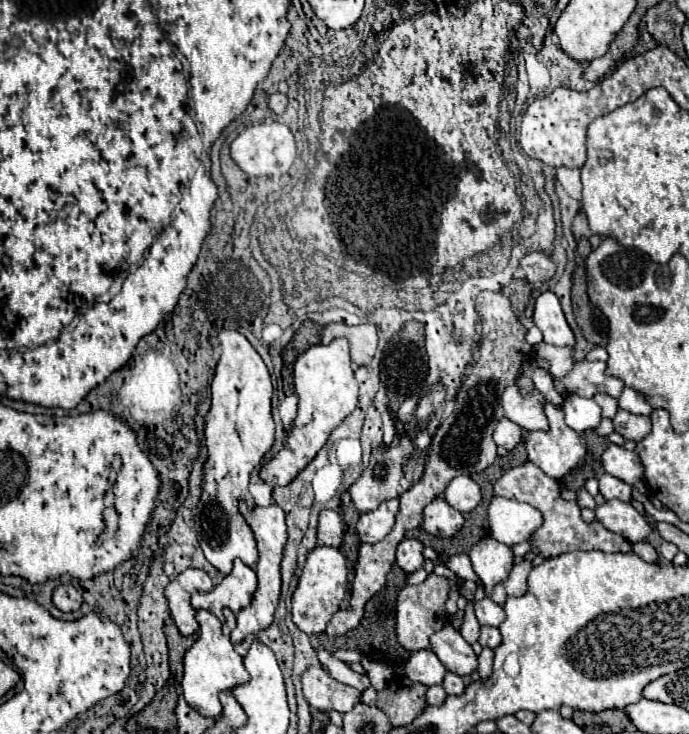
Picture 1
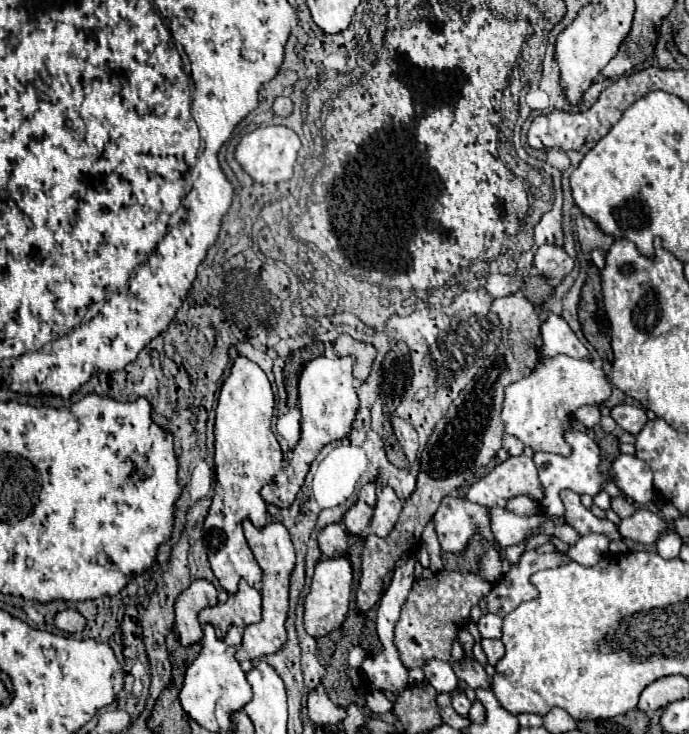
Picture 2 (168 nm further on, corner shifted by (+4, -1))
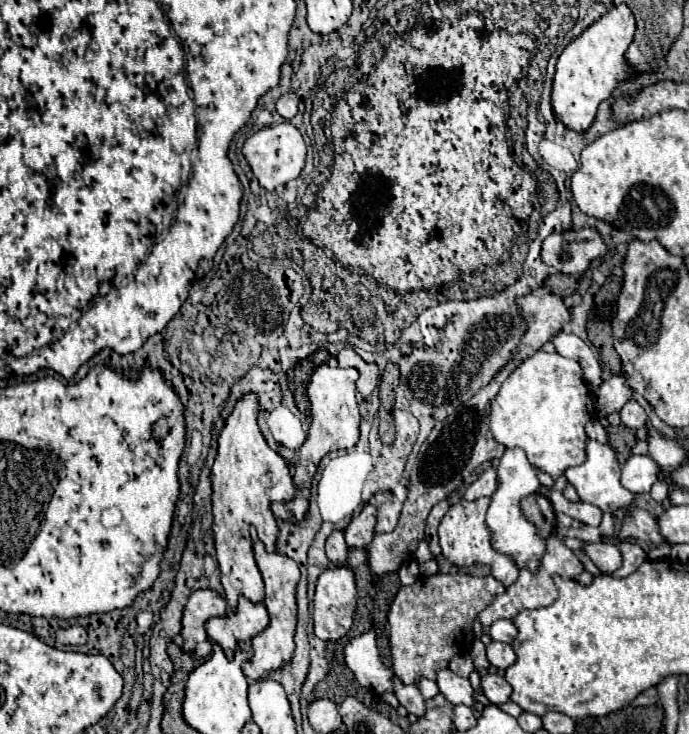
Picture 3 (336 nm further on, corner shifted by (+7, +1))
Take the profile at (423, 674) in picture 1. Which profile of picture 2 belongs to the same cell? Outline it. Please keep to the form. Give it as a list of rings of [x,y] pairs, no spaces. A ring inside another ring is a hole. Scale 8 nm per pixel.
[[[430,660],[424,666],[426,680],[430,686],[436,688],[436,692],[454,692],[458,688],[458,678],[448,662],[442,660]]]

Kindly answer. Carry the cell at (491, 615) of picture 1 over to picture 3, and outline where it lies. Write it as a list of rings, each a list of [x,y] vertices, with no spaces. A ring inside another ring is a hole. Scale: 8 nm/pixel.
[[[495,620],[491,626],[489,626],[489,636],[497,642],[505,642],[505,644],[511,644],[513,638],[515,638],[517,630],[513,626],[511,620]]]

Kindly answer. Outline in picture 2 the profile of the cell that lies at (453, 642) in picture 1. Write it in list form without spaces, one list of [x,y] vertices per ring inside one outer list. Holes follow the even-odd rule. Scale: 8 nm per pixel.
[[[464,658],[460,664],[452,662],[452,668],[456,672],[456,676],[466,682],[470,688],[490,688],[490,678],[486,674],[486,670],[476,662],[476,660],[468,660]]]

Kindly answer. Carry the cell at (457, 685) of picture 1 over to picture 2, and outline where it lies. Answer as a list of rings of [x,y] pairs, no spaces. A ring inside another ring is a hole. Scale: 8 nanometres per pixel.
[[[458,690],[452,692],[452,708],[456,710],[456,714],[468,718],[468,712],[470,712],[470,706],[472,702],[466,698],[466,694],[460,694]]]

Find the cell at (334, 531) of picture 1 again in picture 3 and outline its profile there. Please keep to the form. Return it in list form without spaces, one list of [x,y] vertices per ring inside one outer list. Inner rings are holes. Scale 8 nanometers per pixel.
[[[333,530],[331,536],[325,542],[327,558],[333,562],[333,566],[343,566],[347,562],[347,544],[341,530]]]

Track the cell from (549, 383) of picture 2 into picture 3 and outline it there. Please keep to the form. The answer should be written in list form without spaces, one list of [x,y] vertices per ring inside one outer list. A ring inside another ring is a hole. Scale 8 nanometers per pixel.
[[[539,350],[535,356],[527,358],[521,366],[517,366],[509,374],[509,378],[501,384],[501,390],[491,408],[491,432],[495,440],[505,444],[507,448],[515,448],[515,446],[523,448],[533,466],[545,470],[557,480],[567,466],[577,466],[585,460],[583,442],[587,442],[587,436],[585,436],[583,426],[593,416],[595,416],[593,398],[591,398],[591,392],[589,392],[589,386],[585,382],[579,362],[571,358],[563,358],[557,352],[549,354],[549,352]]]

